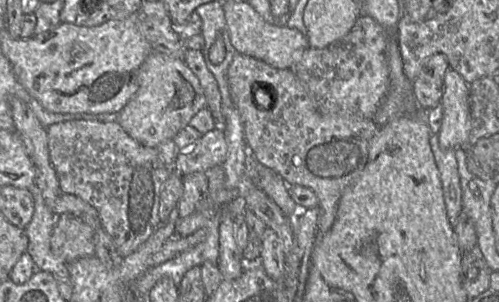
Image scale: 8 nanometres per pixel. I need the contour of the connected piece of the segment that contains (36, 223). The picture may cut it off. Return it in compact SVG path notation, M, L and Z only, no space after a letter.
M36 185L31 187L34 198L34 214L25 228L28 236L26 252L31 255L36 271L49 272L55 277L69 277L67 263L54 255L51 235L56 222L55 213L46 205Z

